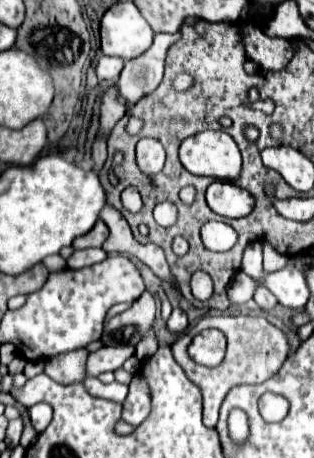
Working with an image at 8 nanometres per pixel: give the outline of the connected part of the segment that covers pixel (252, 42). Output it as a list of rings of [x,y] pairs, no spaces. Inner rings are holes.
[[[251,22],[240,25],[245,47],[247,47],[247,55],[251,61],[269,71],[279,71],[291,61],[295,53],[293,41],[283,39],[283,37],[267,37],[261,28]]]

